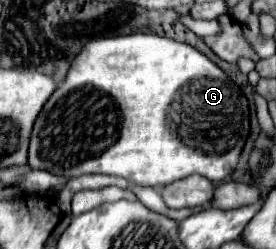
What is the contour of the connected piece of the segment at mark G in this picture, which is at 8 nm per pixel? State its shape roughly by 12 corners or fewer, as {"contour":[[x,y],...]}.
{"contour":[[156,33],[84,45],[28,163],[220,183],[244,91]]}

